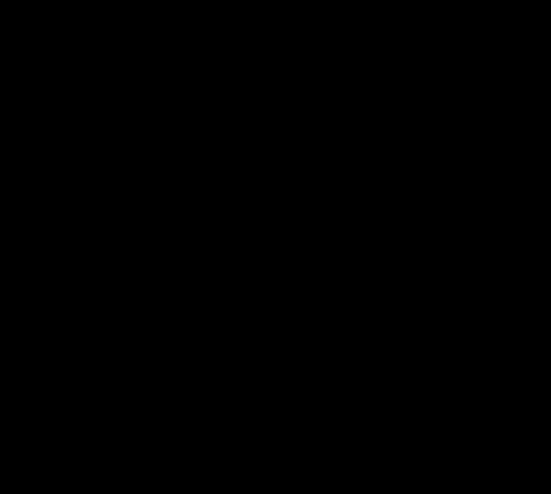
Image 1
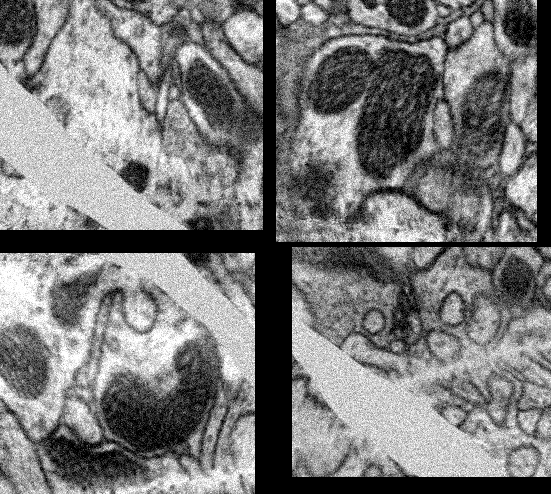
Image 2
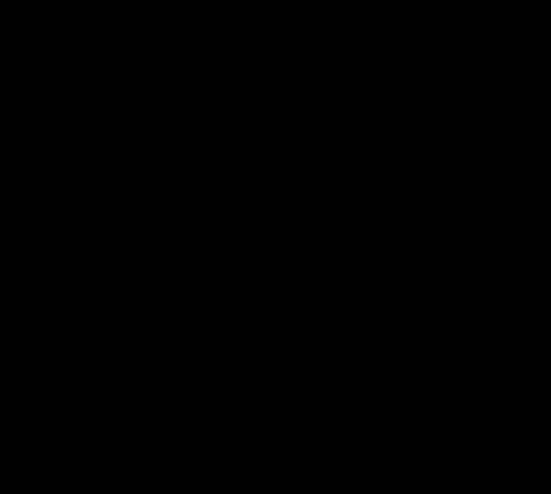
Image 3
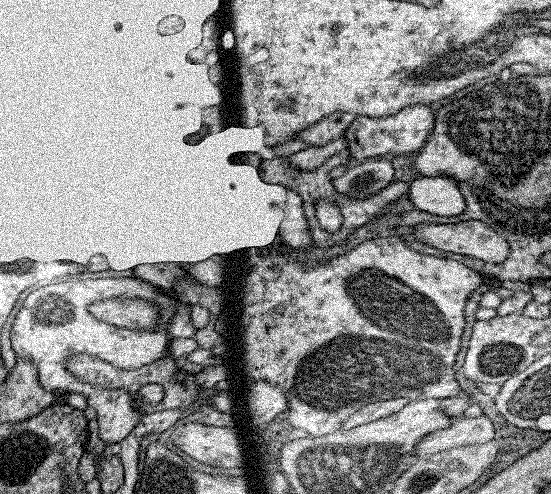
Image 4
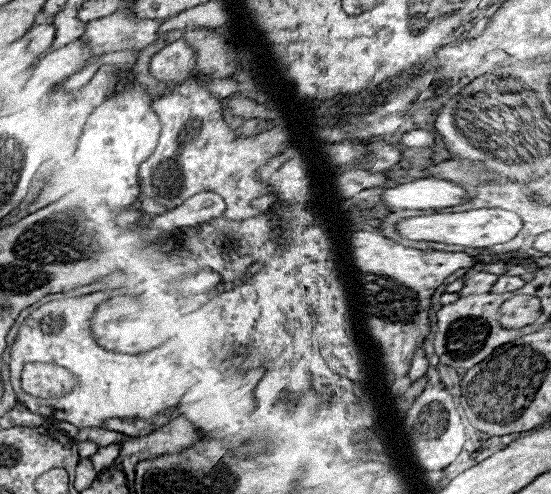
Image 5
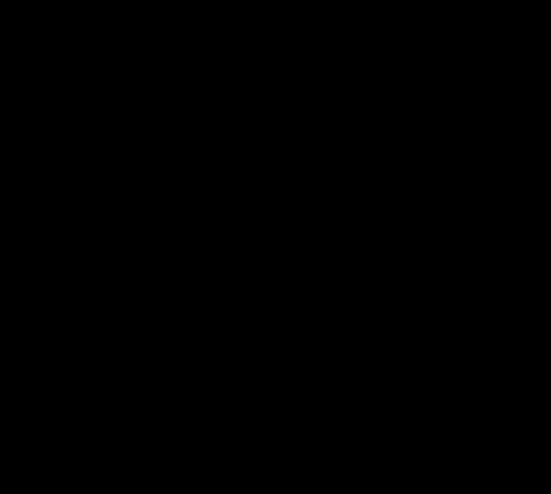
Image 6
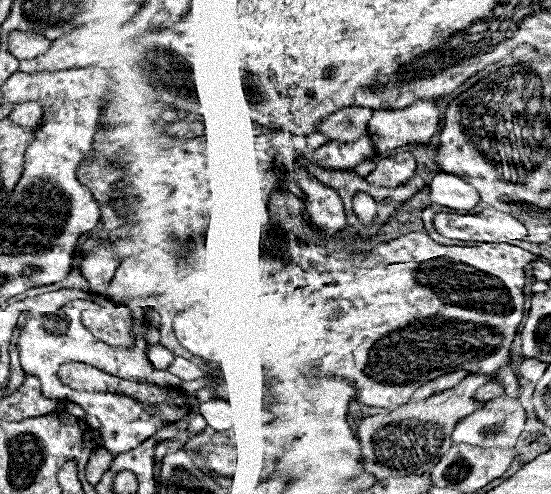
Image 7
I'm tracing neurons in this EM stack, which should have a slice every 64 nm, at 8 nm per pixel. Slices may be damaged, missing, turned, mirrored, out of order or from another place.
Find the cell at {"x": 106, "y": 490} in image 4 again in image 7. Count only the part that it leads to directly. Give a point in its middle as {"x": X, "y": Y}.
{"x": 125, "y": 482}

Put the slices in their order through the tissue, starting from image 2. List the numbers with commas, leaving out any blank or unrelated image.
2, 4, 7, 5

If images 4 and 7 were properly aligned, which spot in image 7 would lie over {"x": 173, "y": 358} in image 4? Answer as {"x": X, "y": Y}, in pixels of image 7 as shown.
{"x": 155, "y": 368}

